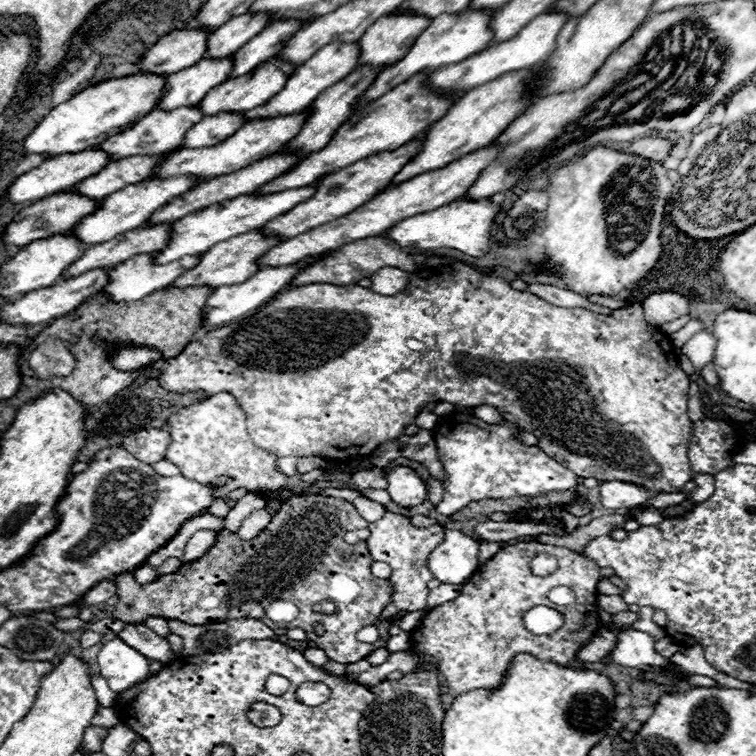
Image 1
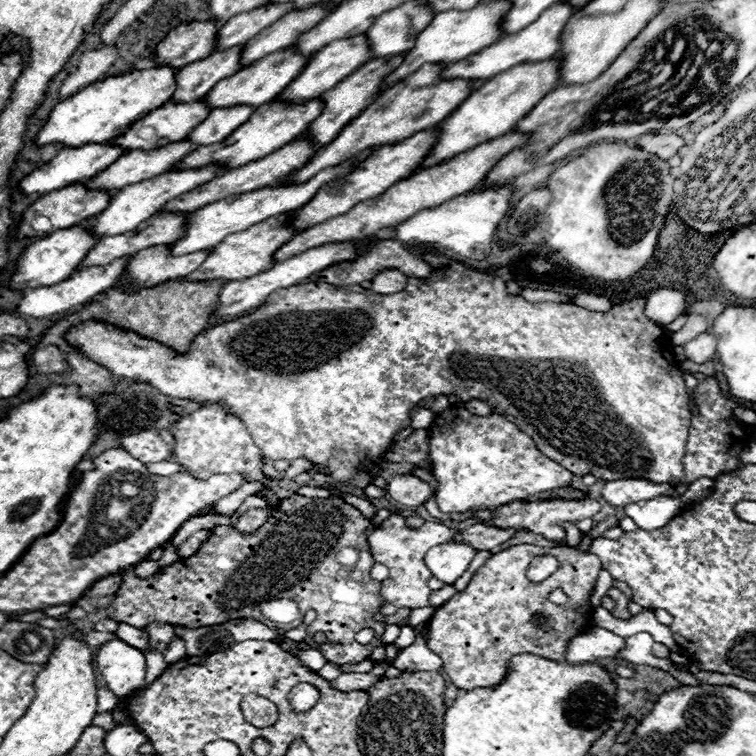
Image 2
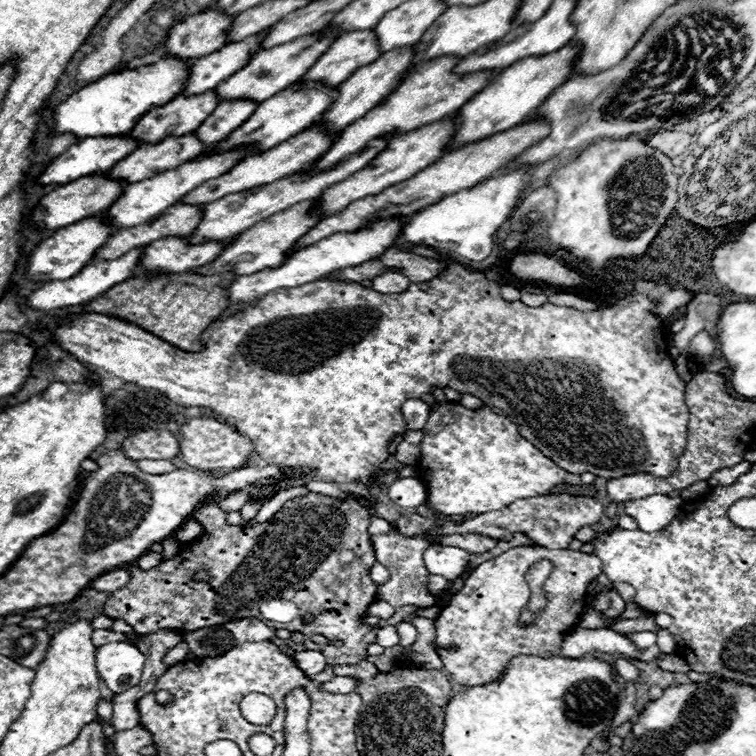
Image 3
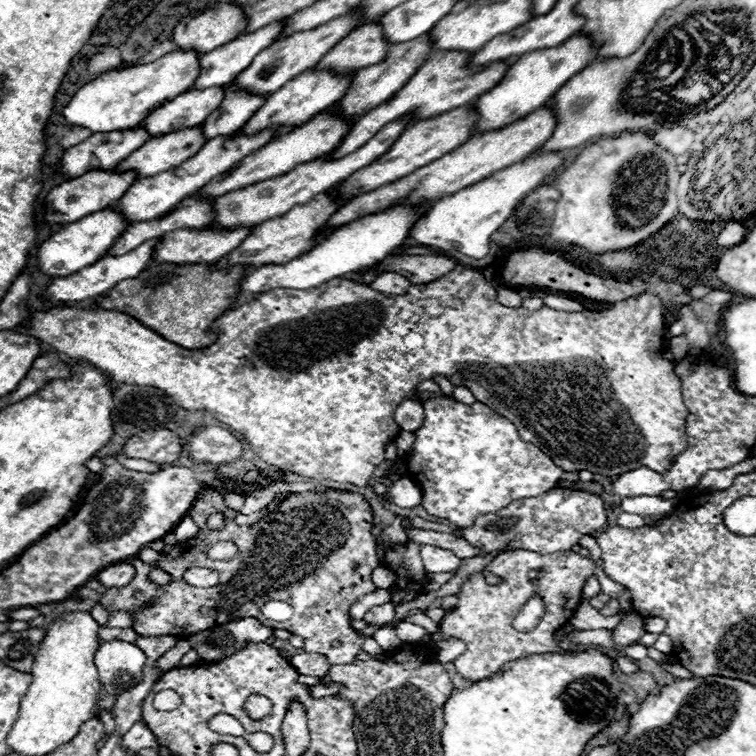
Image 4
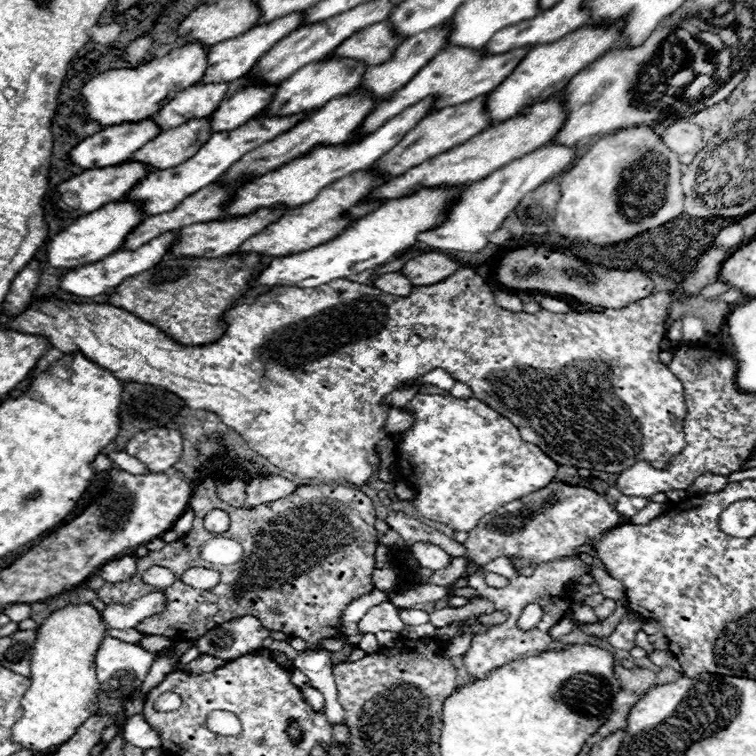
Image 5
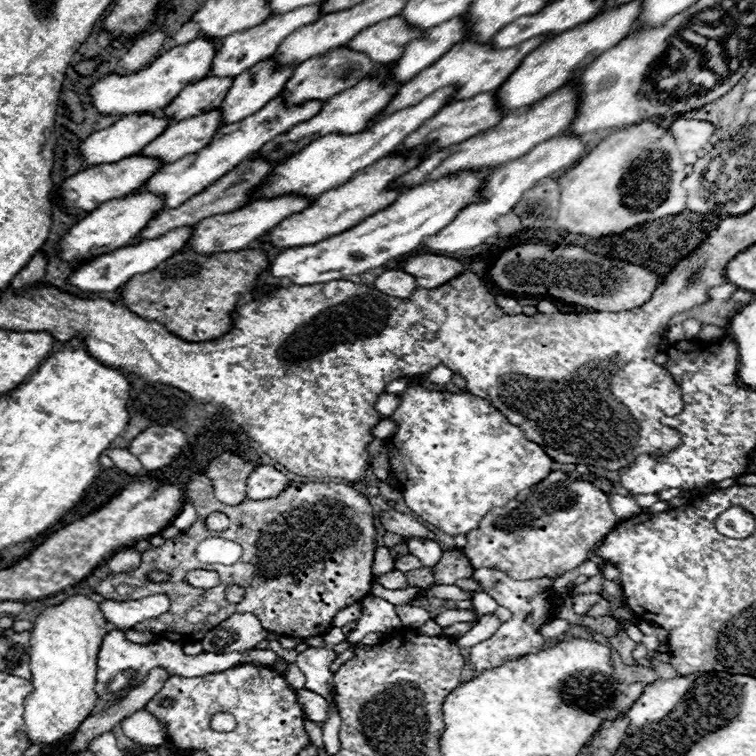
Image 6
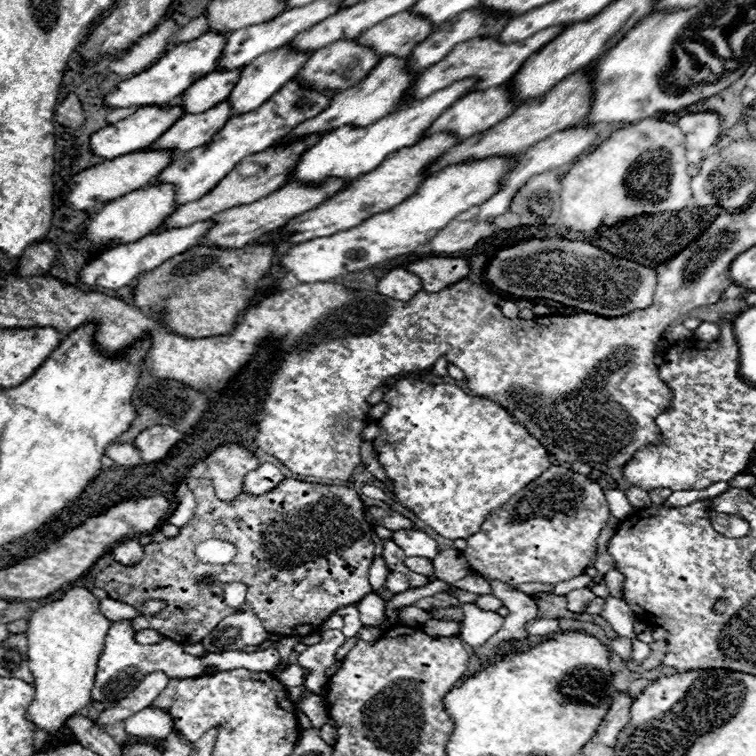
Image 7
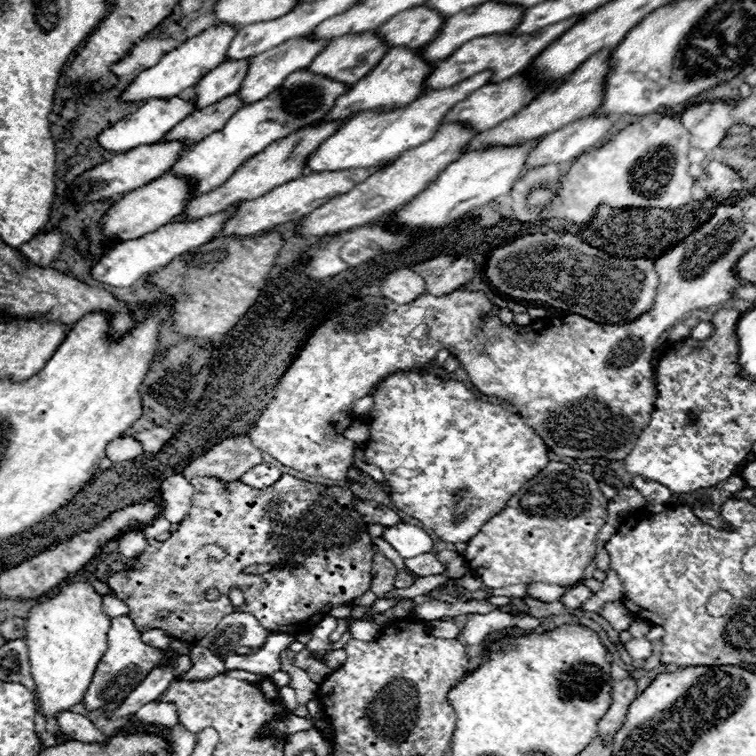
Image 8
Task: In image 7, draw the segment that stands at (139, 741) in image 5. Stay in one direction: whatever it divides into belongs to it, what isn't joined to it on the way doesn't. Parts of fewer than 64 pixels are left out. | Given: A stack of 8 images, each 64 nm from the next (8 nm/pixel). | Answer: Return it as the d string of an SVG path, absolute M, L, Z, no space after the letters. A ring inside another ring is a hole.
M146 708L138 714L132 714L124 720L124 730L128 736L146 740L146 742L160 742L172 732L172 720L164 714L164 710Z

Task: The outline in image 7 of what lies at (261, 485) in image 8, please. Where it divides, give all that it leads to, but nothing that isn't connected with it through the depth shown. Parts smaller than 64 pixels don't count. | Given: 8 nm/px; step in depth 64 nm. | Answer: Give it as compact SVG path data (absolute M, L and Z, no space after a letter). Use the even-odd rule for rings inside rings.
M260 464L256 470L246 474L244 490L252 496L260 496L272 492L284 480L282 472L274 464Z

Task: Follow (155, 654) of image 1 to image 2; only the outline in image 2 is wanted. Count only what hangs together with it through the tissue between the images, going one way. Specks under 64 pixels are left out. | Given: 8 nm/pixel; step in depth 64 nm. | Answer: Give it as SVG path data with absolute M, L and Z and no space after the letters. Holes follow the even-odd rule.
M118 624L118 630L116 630L116 636L120 640L124 640L126 644L138 648L138 650L148 650L150 648L150 638L148 638L148 630L140 630L140 628L134 628L134 626L126 626L126 624Z

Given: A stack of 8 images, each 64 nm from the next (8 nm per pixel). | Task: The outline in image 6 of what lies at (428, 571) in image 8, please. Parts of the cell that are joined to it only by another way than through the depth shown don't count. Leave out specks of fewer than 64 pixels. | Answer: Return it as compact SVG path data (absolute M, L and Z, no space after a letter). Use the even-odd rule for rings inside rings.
M408 554L408 556L402 556L402 558L398 558L394 568L402 570L402 572L406 574L408 570L418 570L418 568L422 568L422 562L418 562L418 560L416 560L412 554Z

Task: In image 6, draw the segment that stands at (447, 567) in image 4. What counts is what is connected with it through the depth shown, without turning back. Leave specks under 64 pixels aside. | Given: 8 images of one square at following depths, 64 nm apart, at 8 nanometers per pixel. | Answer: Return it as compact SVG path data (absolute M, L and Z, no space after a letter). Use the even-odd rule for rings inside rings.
M404 538L404 542L408 544L410 554L414 554L428 568L434 568L442 558L442 548L438 542L430 542L422 538Z

